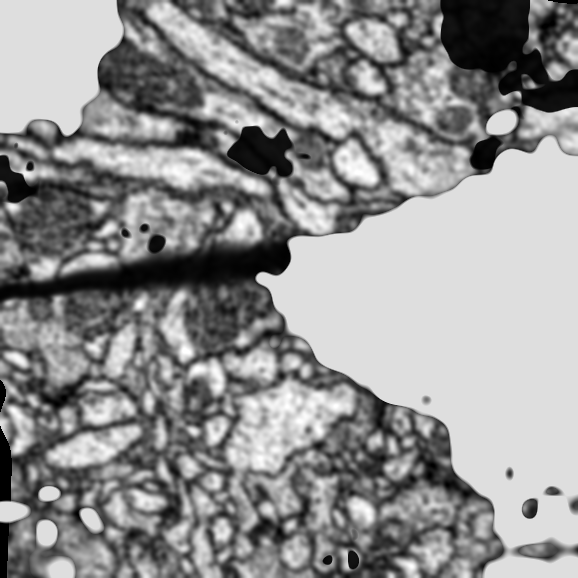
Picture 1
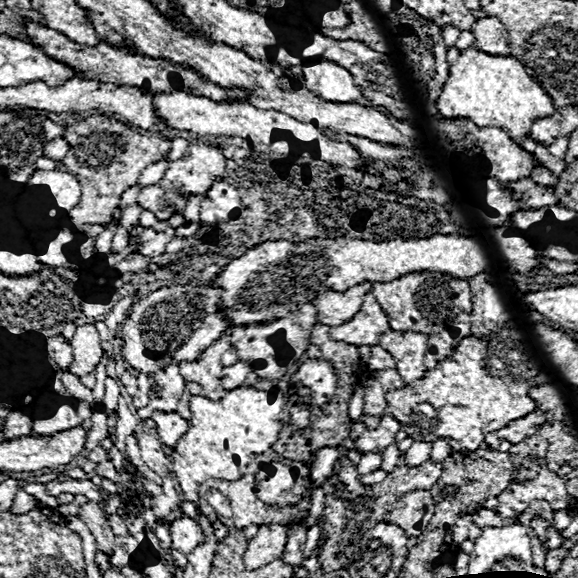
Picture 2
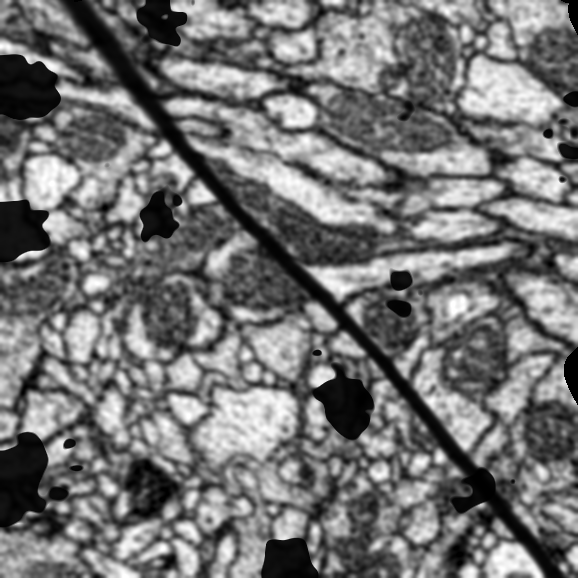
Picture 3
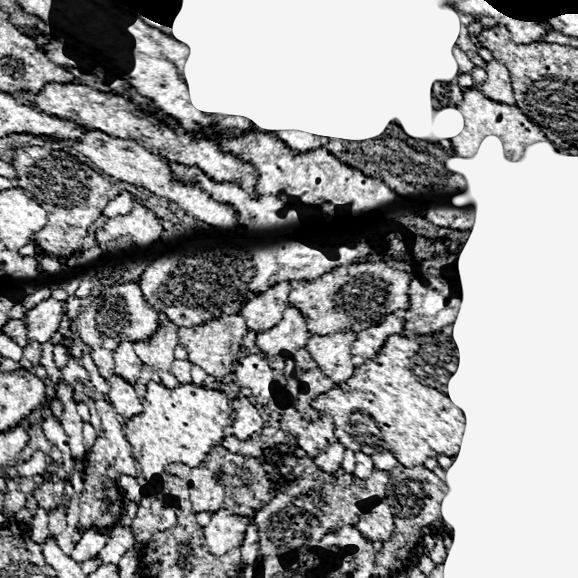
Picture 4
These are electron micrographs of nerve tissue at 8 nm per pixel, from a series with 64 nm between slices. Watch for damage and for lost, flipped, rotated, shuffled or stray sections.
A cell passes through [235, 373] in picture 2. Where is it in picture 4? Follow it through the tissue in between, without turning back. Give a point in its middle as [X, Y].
[183, 370]

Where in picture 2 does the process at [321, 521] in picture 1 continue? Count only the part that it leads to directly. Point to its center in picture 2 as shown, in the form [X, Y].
[274, 482]

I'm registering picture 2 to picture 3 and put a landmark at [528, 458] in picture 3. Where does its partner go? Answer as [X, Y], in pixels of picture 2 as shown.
[562, 439]

